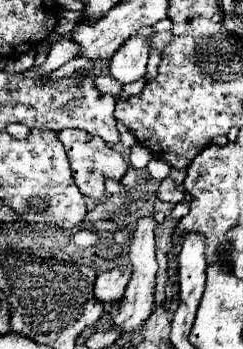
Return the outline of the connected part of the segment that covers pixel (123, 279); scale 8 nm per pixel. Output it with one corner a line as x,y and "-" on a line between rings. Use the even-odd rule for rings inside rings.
120,266
108,272
102,272
96,278
94,284
94,296
98,302
106,304
106,302
120,302
124,298
124,288
128,286
132,276
132,268
130,266

